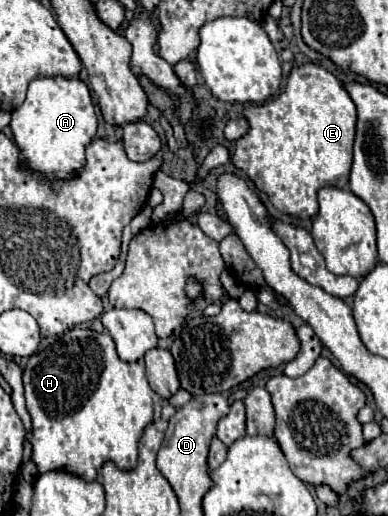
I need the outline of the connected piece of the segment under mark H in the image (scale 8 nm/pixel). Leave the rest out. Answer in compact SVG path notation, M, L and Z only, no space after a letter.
M71 328L69 332L65 332L57 342L49 344L47 348L43 348L41 352L33 354L23 370L23 386L25 386L25 400L27 400L27 412L31 414L31 428L33 428L33 462L37 464L37 474L45 474L51 470L65 470L69 474L75 474L87 482L97 480L101 466L111 460L115 462L115 466L119 470L133 470L133 466L137 464L137 442L143 434L143 430L153 422L153 390L147 384L145 378L145 366L141 366L139 362L123 362L119 360L117 352L115 352L115 342L107 332L95 332L95 330L87 330L87 328Z

